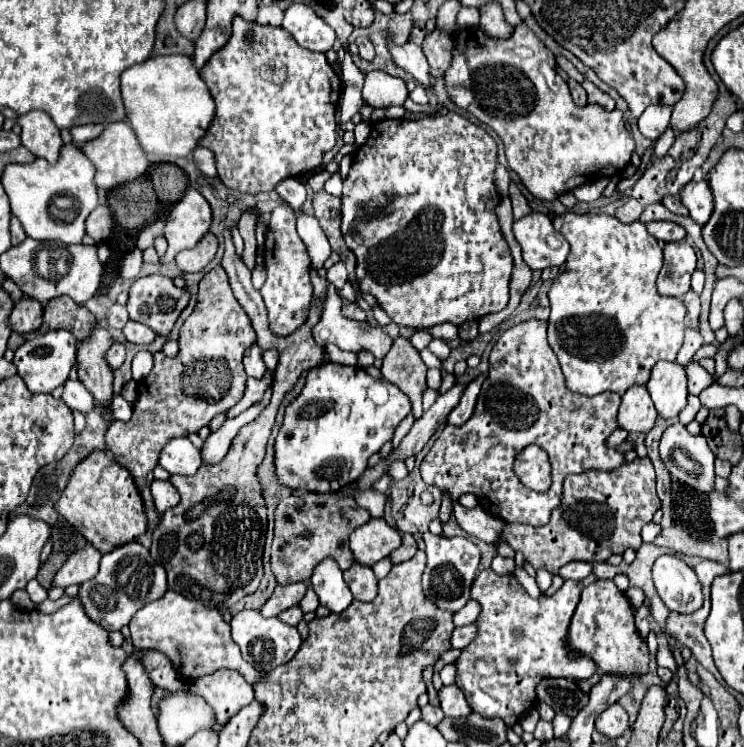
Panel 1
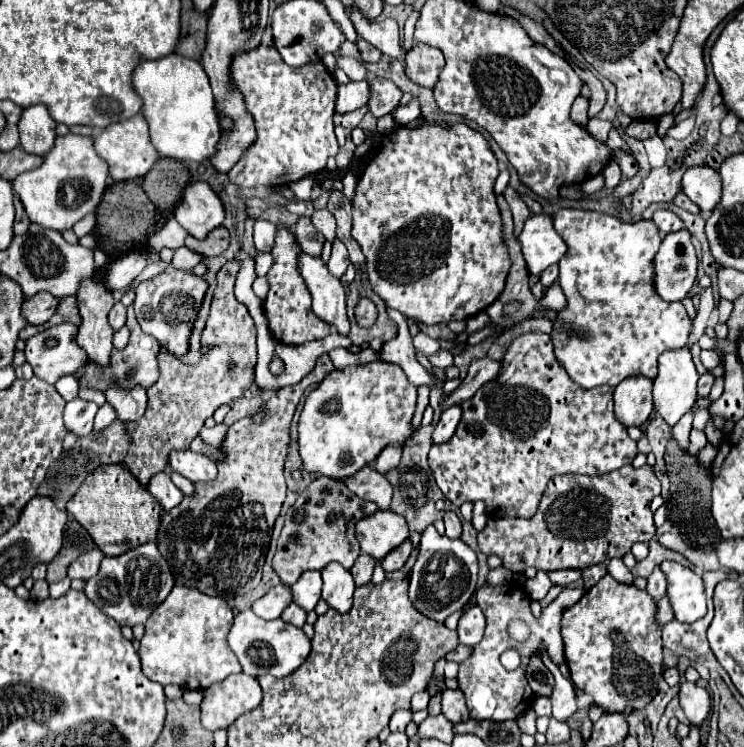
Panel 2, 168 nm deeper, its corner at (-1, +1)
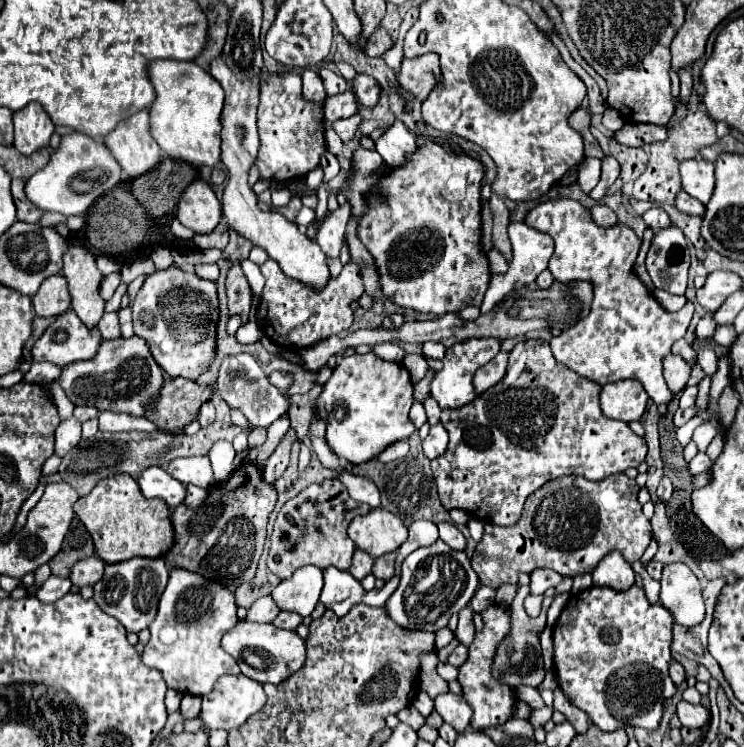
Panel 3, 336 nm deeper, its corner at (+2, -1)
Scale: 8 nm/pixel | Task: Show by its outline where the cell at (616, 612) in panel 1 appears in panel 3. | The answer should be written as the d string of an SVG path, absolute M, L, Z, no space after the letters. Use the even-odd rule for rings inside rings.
M632 585L626 591L590 587L572 595L554 625L554 669L562 691L574 701L576 707L586 711L590 721L602 731L614 731L626 725L644 729L658 727L662 703L676 693L676 687L668 677L668 665L672 661L672 623L674 619L670 611L662 605L650 605L644 589L638 585Z

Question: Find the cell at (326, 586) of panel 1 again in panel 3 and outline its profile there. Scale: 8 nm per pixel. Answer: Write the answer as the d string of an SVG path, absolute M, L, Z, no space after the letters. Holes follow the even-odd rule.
M328 567L324 569L324 589L320 601L328 609L332 609L338 617L344 617L356 603L368 603L374 607L384 606L390 599L392 591L398 589L398 581L400 581L400 569L396 569L396 575L382 589L372 589L368 593L360 585L360 581L354 579L348 571Z

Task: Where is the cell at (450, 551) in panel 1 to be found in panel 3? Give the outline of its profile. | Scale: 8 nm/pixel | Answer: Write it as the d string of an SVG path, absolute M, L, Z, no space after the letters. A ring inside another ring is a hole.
M436 541L430 547L420 547L412 551L402 563L402 579L396 593L386 601L390 617L400 623L400 627L438 631L446 627L450 617L464 609L476 593L478 575L474 573L464 551L448 547L444 541Z

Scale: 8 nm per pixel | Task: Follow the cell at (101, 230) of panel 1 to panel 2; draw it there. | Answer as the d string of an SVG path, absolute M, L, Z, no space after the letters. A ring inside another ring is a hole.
M91 213L91 215L83 217L81 221L77 221L77 223L73 225L73 231L75 231L77 237L83 237L83 235L89 235L89 233L93 231L93 227L95 227L95 215Z

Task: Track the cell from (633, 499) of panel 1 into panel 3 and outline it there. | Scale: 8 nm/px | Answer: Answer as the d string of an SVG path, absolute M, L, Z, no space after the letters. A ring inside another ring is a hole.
M620 473L620 485L616 481L588 481L586 477L558 477L554 481L544 483L538 491L530 495L522 517L516 525L502 527L494 523L486 523L484 535L476 545L472 567L482 579L482 585L500 587L502 583L516 583L516 575L520 571L532 573L538 567L548 567L558 571L564 577L576 577L584 573L592 573L598 561L610 551L620 551L628 563L634 563L642 557L644 549L652 541L650 521L642 513L642 505L638 503L638 491L634 479Z

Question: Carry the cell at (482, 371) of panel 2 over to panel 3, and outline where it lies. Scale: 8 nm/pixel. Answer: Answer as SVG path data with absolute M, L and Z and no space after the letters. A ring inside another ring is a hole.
M500 351L494 359L490 359L486 365L482 365L474 373L474 389L476 389L476 393L484 393L492 385L496 385L506 373L506 363L508 363L508 353Z

